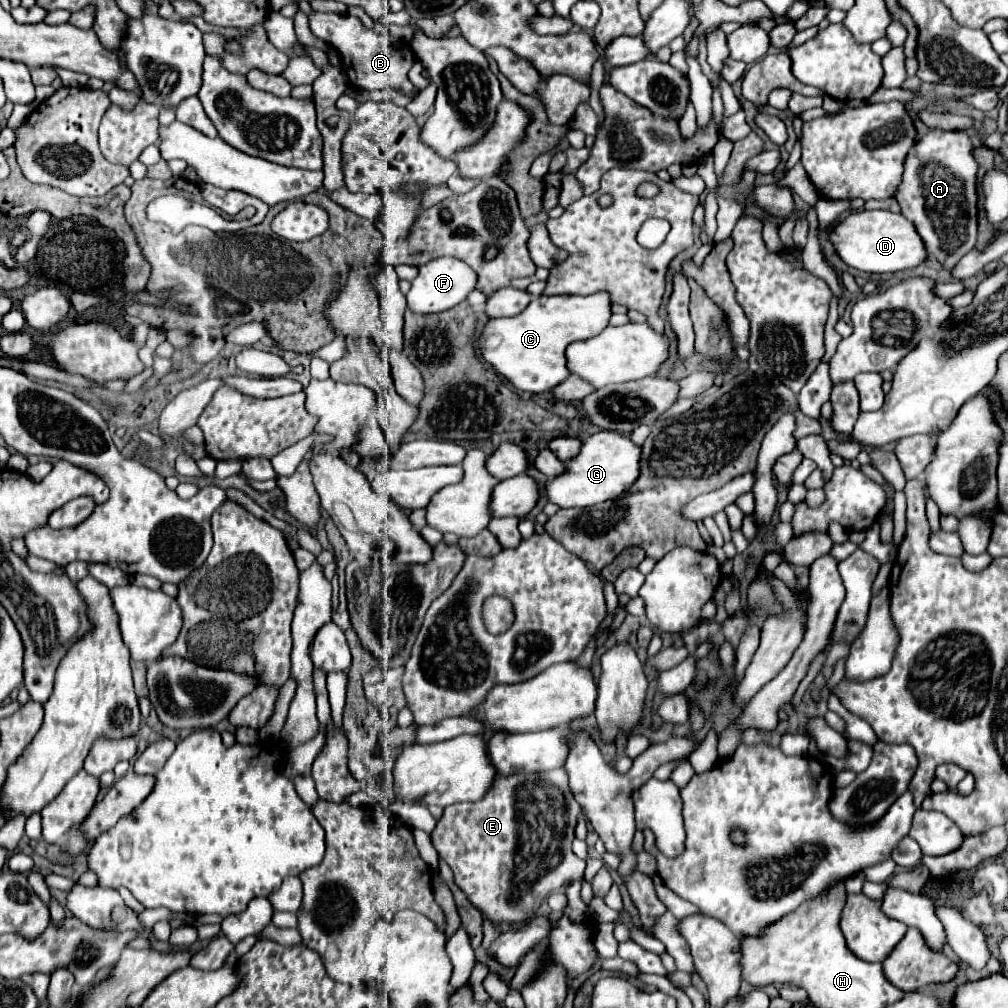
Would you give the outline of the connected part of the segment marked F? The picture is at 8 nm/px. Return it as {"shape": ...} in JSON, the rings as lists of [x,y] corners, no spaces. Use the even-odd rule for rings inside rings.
{"shape":[[[439,257],[419,267],[419,275],[413,279],[413,285],[407,293],[407,305],[415,313],[439,313],[465,301],[469,291],[475,289],[475,283],[477,275],[465,261],[459,261],[455,257]]]}

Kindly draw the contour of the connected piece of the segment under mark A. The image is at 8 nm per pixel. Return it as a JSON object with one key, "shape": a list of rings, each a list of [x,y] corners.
{"shape":[[[931,129],[909,151],[903,181],[895,195],[901,213],[915,225],[927,245],[927,253],[947,271],[951,271],[959,259],[975,247],[977,239],[977,163],[971,149],[973,145],[963,131]]]}

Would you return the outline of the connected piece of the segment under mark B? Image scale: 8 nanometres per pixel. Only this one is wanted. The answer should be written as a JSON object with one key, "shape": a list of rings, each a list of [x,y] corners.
{"shape":[[[313,13],[309,17],[309,27],[317,39],[321,39],[327,45],[333,45],[341,57],[345,73],[353,87],[367,89],[367,91],[383,91],[383,89],[395,89],[405,95],[417,95],[415,85],[409,81],[407,71],[415,63],[415,57],[411,49],[397,47],[391,43],[387,35],[379,35],[371,29],[365,29],[357,17],[351,15],[335,15],[335,13]]]}

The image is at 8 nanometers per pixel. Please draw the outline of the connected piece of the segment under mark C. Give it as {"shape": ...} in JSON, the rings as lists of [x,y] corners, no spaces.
{"shape":[[[607,293],[595,295],[541,295],[531,299],[527,309],[515,317],[489,319],[479,337],[485,363],[503,375],[515,389],[529,393],[551,391],[569,377],[565,367],[565,347],[577,339],[599,335],[609,321],[611,301]]]}

